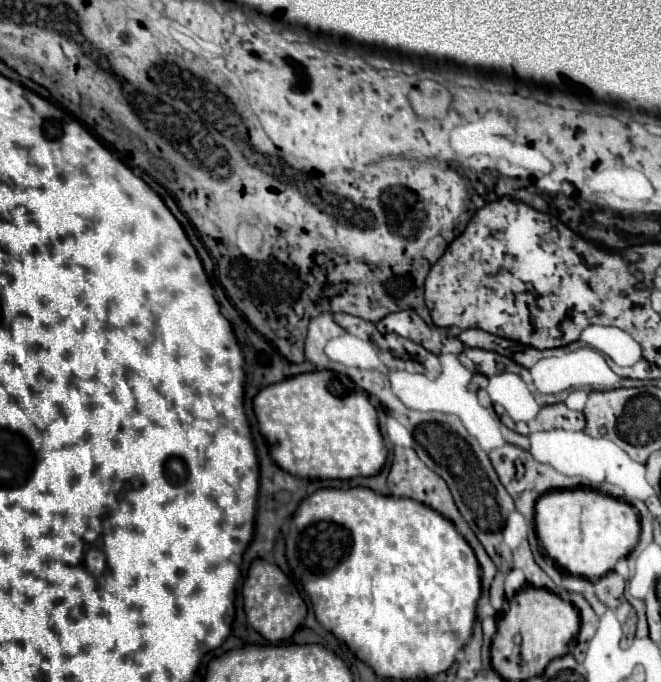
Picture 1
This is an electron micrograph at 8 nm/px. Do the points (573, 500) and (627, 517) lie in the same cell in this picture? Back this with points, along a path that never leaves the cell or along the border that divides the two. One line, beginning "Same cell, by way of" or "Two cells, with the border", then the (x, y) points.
Same cell, by way of (625, 508)

